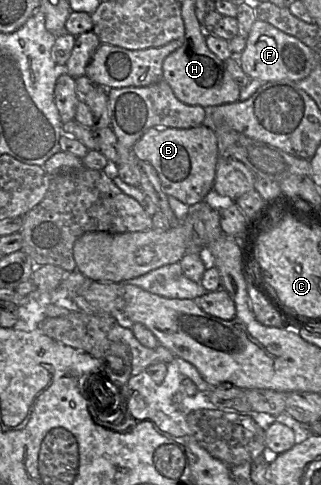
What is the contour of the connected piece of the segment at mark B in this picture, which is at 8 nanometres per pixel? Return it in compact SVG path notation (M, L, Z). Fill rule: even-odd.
M207 125L188 129L150 128L137 140L132 151L138 160L149 163L155 169L167 196L188 206L203 201L213 189L220 150L214 131Z

